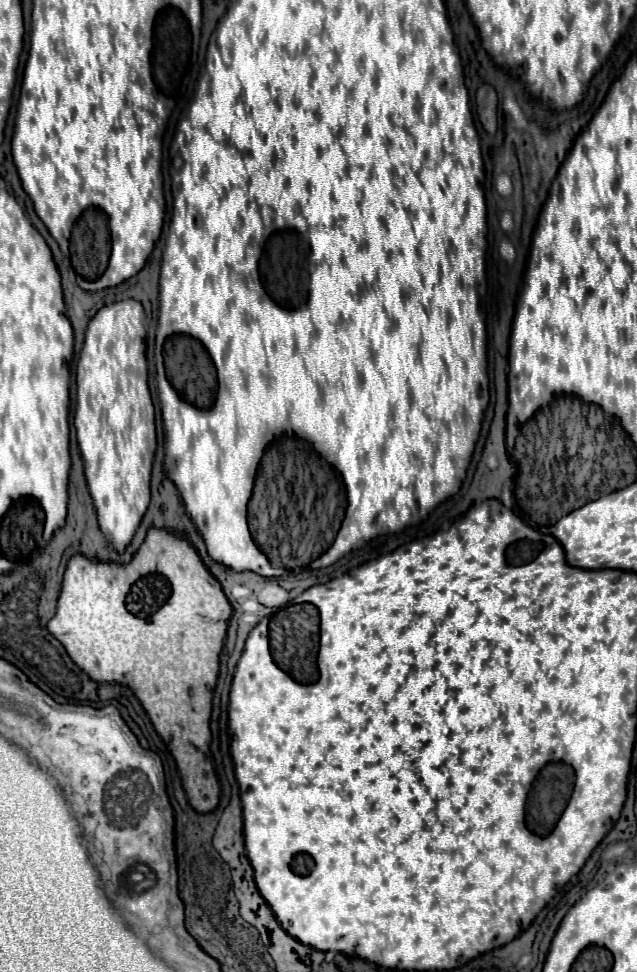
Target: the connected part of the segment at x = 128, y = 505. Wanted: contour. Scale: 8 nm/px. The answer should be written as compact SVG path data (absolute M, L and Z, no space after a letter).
M120 300L112 306L104 306L90 320L86 330L84 348L80 352L78 368L76 368L76 412L74 412L74 428L78 438L80 456L84 462L84 476L88 484L88 492L92 496L98 526L106 536L108 544L114 546L116 552L124 552L130 544L146 508L150 502L150 470L152 458L156 450L156 428L154 428L154 406L148 390L148 368L144 356L144 308L136 300Z

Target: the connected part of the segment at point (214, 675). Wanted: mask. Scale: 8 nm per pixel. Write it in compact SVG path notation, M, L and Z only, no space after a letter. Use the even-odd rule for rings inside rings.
M152 528L148 530L148 536L144 540L144 544L138 548L138 552L134 554L130 564L118 566L118 564L106 564L106 562L94 562L88 560L80 554L72 556L66 572L64 572L64 582L62 582L62 590L60 590L60 598L58 598L58 608L56 614L52 616L52 620L48 622L48 632L52 632L52 636L56 636L56 640L60 640L60 644L64 644L68 656L74 660L74 664L84 670L90 680L96 682L116 682L116 684L126 684L132 688L132 692L136 694L136 698L140 700L140 704L144 706L144 710L150 716L150 722L154 726L154 730L162 736L162 740L166 742L166 746L170 748L172 756L178 766L180 778L182 778L182 786L184 792L188 794L188 804L196 810L196 812L212 812L218 806L218 798L220 798L220 786L210 762L210 710L212 710L212 692L216 688L216 680L218 680L218 668L220 668L220 652L224 646L224 636L226 636L226 628L228 628L228 618L232 616L232 606L226 600L222 586L216 582L216 578L208 572L208 568L202 564L200 556L196 554L196 550L192 548L192 544L186 538L178 538L172 532L166 530L158 530Z

